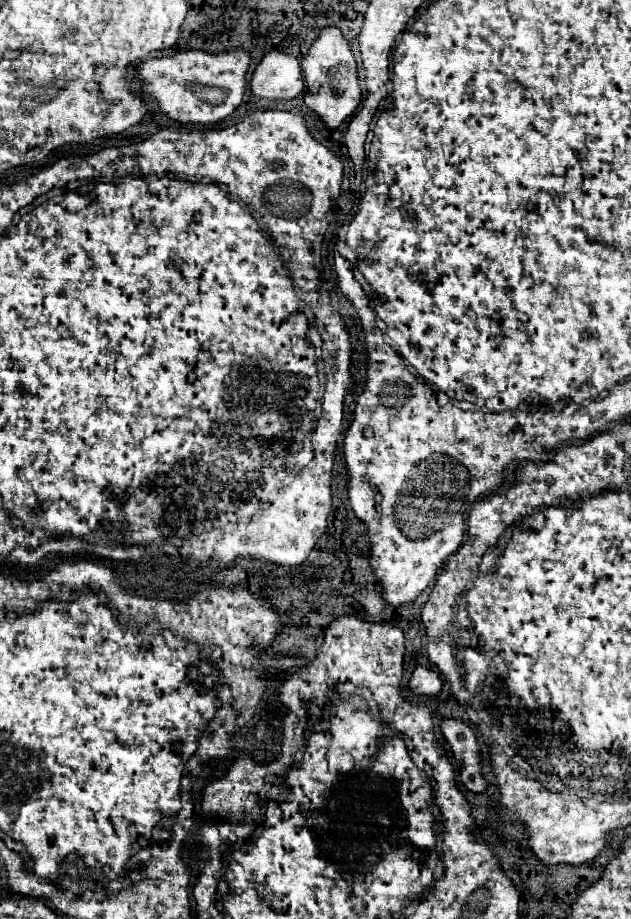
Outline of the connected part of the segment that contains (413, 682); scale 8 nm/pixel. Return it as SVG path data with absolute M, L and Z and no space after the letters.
M415 668L411 680L409 680L409 690L417 696L433 696L441 690L443 682L439 678L439 674L435 670L429 670L429 668Z

